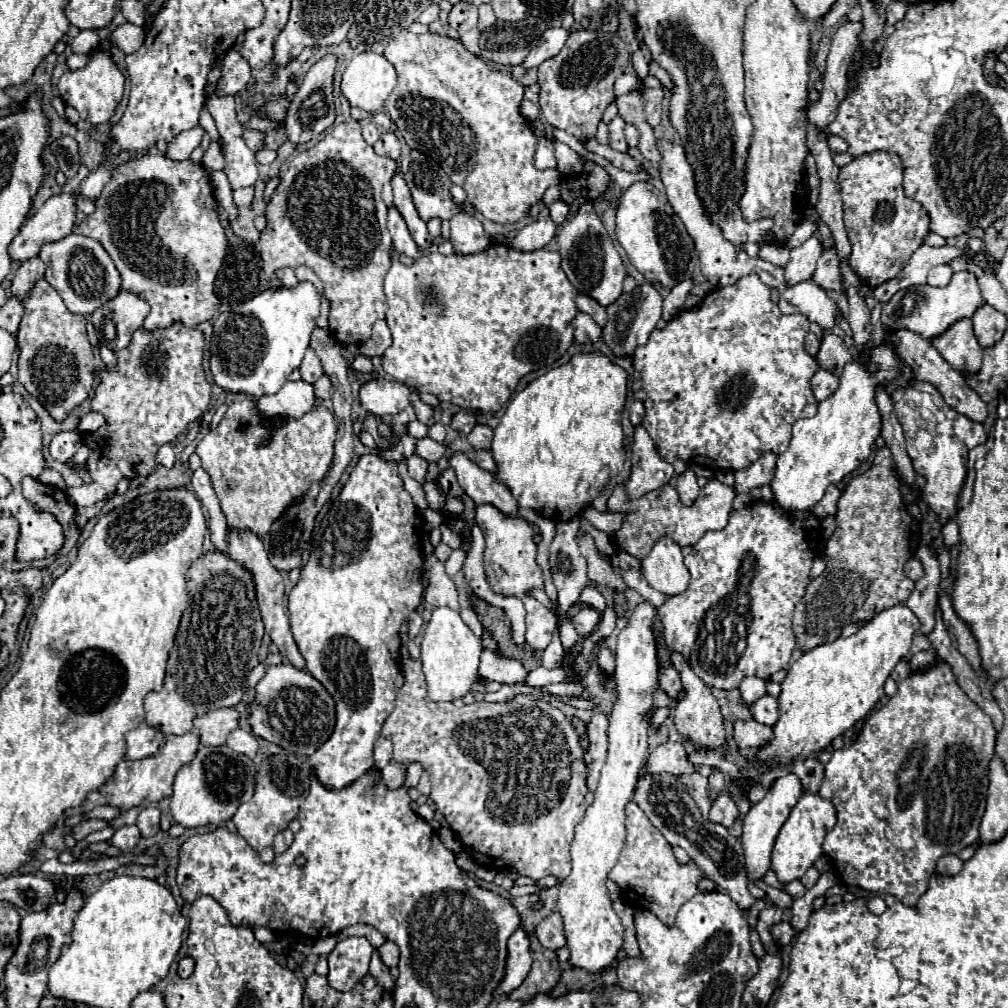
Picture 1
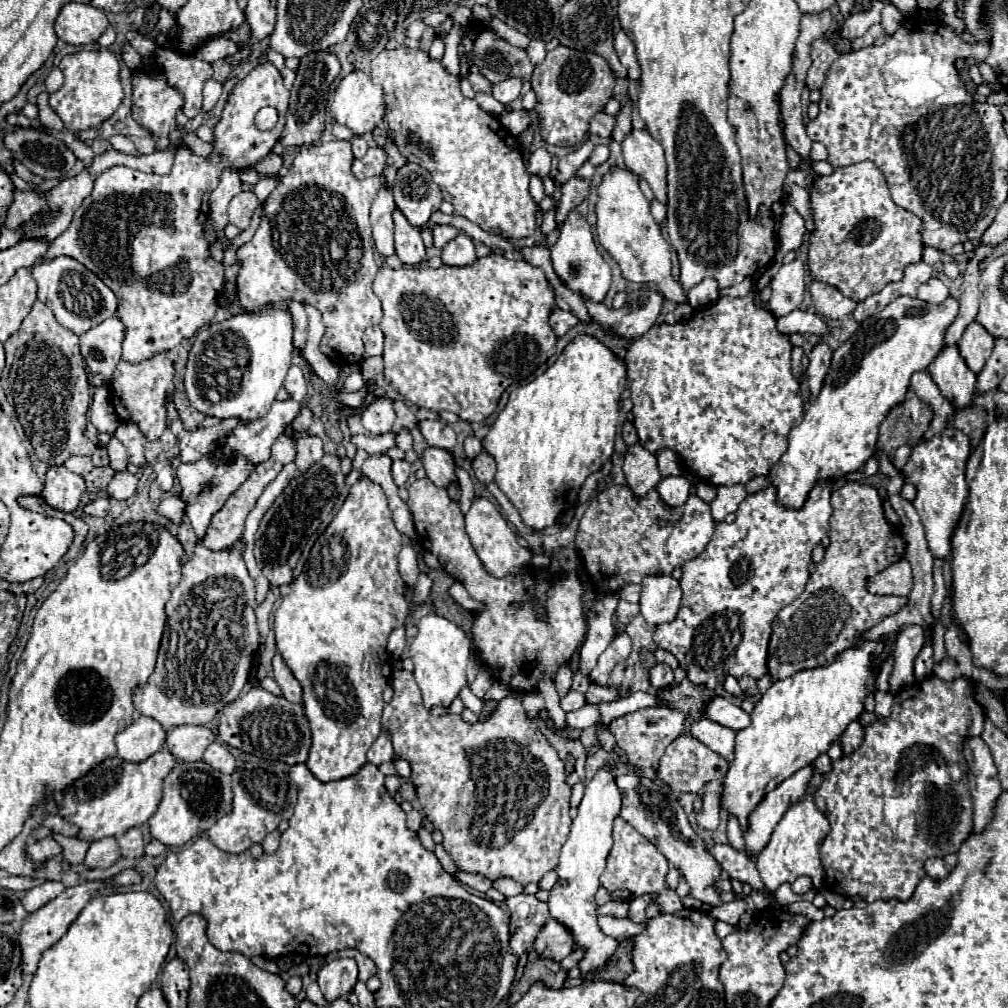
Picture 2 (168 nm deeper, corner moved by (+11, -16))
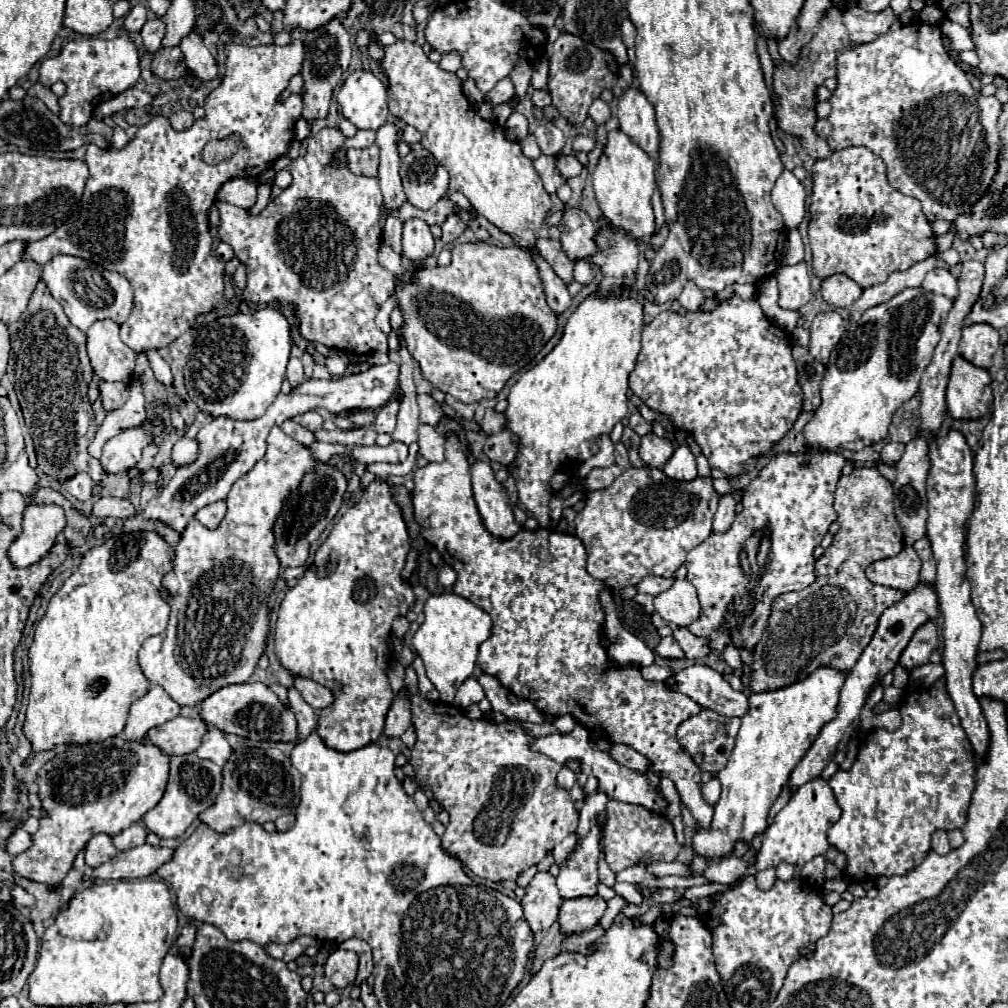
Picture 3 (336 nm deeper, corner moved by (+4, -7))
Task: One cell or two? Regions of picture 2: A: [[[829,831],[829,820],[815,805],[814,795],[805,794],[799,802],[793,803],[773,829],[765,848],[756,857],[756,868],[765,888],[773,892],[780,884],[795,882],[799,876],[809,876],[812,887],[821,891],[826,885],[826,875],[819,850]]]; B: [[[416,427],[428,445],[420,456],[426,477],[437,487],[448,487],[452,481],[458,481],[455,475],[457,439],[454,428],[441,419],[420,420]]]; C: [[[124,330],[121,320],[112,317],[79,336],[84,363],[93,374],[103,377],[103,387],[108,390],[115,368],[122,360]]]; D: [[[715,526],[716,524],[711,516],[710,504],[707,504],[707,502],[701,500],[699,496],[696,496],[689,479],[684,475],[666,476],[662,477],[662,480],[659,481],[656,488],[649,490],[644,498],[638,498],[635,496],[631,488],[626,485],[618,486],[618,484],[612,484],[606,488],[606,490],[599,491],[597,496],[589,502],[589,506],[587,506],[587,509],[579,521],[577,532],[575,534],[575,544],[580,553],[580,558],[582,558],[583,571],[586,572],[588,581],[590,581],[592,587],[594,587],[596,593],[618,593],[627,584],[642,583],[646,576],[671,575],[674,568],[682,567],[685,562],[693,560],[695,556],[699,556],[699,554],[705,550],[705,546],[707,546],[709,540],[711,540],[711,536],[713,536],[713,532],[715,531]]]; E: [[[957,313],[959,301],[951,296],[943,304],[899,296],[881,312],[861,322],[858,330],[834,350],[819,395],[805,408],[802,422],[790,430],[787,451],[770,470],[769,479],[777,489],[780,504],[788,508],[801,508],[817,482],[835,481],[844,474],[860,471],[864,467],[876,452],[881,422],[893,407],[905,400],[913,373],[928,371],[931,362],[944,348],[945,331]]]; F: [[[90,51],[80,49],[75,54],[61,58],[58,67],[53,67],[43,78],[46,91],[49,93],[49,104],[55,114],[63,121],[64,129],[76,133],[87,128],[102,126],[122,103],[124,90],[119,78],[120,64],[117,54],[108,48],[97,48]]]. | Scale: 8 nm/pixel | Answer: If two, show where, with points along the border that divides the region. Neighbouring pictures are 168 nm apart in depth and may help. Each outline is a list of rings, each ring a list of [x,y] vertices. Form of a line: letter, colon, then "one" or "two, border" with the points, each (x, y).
A: one
B: two, border (428, 446), (440, 447), (453, 456)
C: one
D: two, border (656, 488), (660, 497), (667, 504), (673, 506), (683, 503), (693, 491)
E: one
F: two, border (57, 67), (62, 73), (63, 80), (61, 85), (50, 95)

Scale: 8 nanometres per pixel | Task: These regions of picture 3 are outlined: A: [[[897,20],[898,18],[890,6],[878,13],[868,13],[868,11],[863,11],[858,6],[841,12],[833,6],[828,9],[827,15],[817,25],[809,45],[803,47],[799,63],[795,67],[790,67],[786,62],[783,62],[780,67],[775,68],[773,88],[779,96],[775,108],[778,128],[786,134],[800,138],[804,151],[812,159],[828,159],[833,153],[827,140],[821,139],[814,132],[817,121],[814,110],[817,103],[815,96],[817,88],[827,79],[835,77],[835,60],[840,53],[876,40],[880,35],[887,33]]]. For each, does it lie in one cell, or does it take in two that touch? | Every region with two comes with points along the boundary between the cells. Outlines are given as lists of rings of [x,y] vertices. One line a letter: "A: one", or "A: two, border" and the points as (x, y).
A: one

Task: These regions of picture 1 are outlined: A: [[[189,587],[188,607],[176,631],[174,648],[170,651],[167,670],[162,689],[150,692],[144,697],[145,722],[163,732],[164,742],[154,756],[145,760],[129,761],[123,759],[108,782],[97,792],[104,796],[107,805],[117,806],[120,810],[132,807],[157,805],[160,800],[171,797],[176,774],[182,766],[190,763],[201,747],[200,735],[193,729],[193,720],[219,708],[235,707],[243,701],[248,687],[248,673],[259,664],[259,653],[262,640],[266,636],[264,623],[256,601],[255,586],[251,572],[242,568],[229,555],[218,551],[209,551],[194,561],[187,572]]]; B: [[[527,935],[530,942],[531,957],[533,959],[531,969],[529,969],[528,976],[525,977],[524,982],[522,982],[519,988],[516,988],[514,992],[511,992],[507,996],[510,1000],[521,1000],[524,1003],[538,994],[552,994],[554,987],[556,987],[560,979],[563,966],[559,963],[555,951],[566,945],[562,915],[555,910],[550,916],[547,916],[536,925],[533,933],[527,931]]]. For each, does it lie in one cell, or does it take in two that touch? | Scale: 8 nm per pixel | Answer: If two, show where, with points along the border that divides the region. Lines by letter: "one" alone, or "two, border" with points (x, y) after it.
A: two, border (193, 730), (181, 735), (170, 734), (165, 736)
B: two, border (534, 932), (536, 938), (545, 947), (554, 951)

